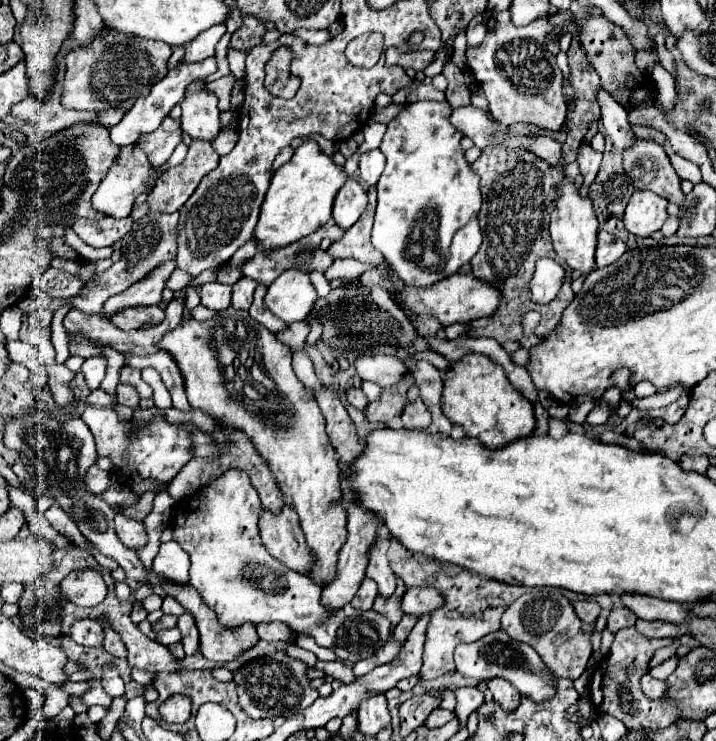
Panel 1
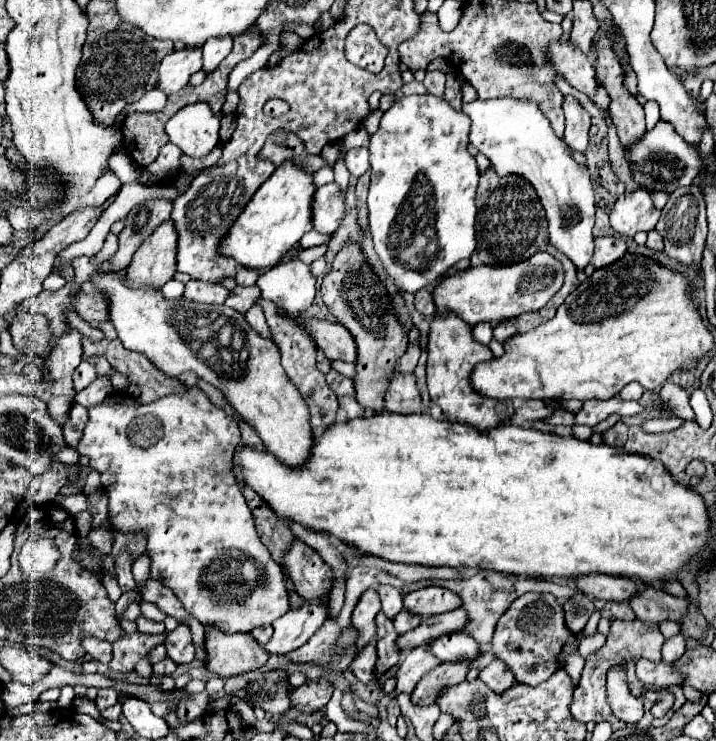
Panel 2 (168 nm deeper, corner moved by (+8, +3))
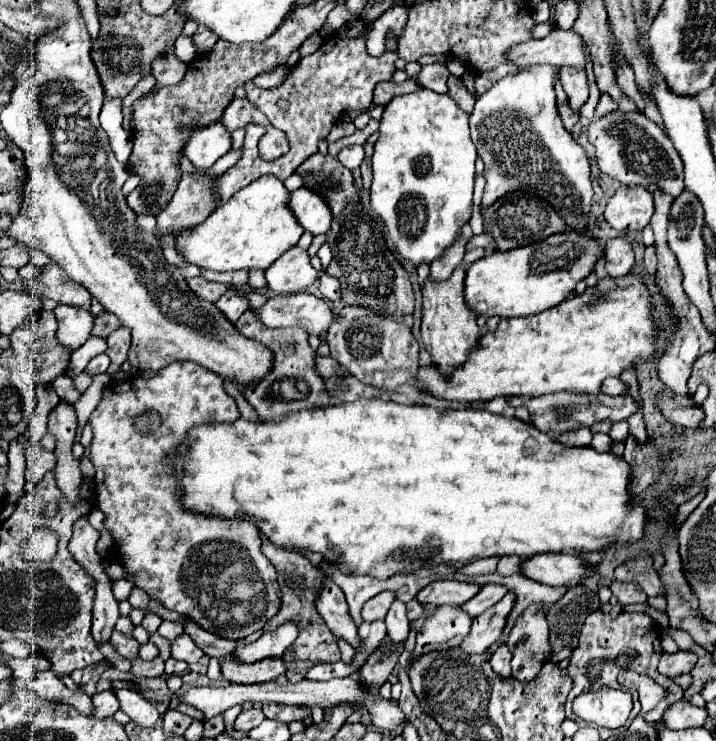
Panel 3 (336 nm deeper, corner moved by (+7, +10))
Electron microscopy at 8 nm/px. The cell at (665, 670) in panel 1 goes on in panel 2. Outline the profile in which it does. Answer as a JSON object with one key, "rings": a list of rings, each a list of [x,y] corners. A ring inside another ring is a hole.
{"rings":[[[681,634],[669,638],[669,640],[663,644],[663,660],[665,660],[665,662],[679,660],[683,654],[685,654],[685,638],[681,638]]]}

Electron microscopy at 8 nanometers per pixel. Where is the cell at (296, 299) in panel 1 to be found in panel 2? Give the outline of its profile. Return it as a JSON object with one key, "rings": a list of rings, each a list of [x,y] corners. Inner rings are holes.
{"rings":[[[297,258],[279,262],[263,272],[257,286],[261,288],[263,300],[275,302],[289,316],[299,316],[305,312],[315,298],[315,276],[311,274],[311,268]]]}

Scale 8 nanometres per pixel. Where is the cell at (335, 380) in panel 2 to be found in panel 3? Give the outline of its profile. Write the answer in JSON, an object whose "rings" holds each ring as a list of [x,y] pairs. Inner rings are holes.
{"rings":[[[318,355],[318,359],[316,359],[316,369],[318,369],[318,373],[320,373],[322,377],[332,377],[332,375],[336,375],[336,373],[340,371],[340,365],[338,365],[332,357],[320,357],[320,355]]]}

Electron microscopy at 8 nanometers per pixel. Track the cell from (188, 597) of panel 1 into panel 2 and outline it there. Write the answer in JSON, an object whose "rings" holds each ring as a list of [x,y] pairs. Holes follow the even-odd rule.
{"rings":[[[211,626],[205,632],[205,648],[207,670],[221,678],[259,670],[269,660],[269,654],[251,634],[223,634]]]}

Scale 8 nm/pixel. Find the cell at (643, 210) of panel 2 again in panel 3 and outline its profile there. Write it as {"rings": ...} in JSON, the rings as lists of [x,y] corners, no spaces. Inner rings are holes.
{"rings":[[[622,185],[606,205],[604,217],[618,231],[644,229],[654,213],[652,193],[646,187]]]}

